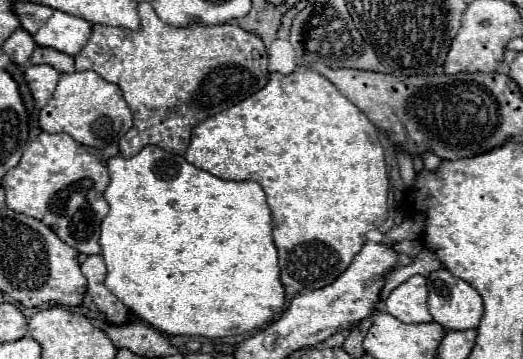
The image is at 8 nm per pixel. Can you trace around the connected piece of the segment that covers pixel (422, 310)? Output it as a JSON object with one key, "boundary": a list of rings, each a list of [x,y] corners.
{"boundary":[[[412,276],[390,292],[390,296],[384,300],[384,306],[386,306],[386,312],[390,312],[394,318],[402,322],[414,322],[414,324],[432,322],[426,300],[428,300],[426,278]]]}

